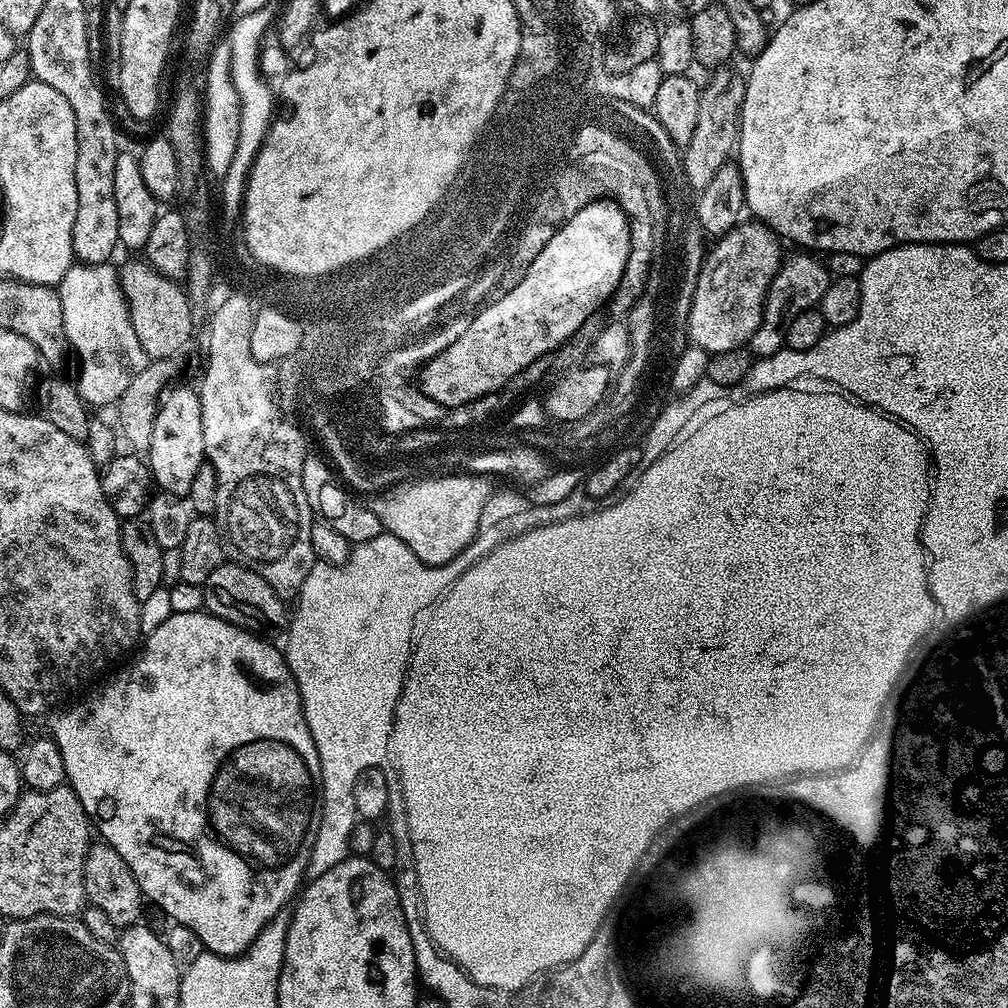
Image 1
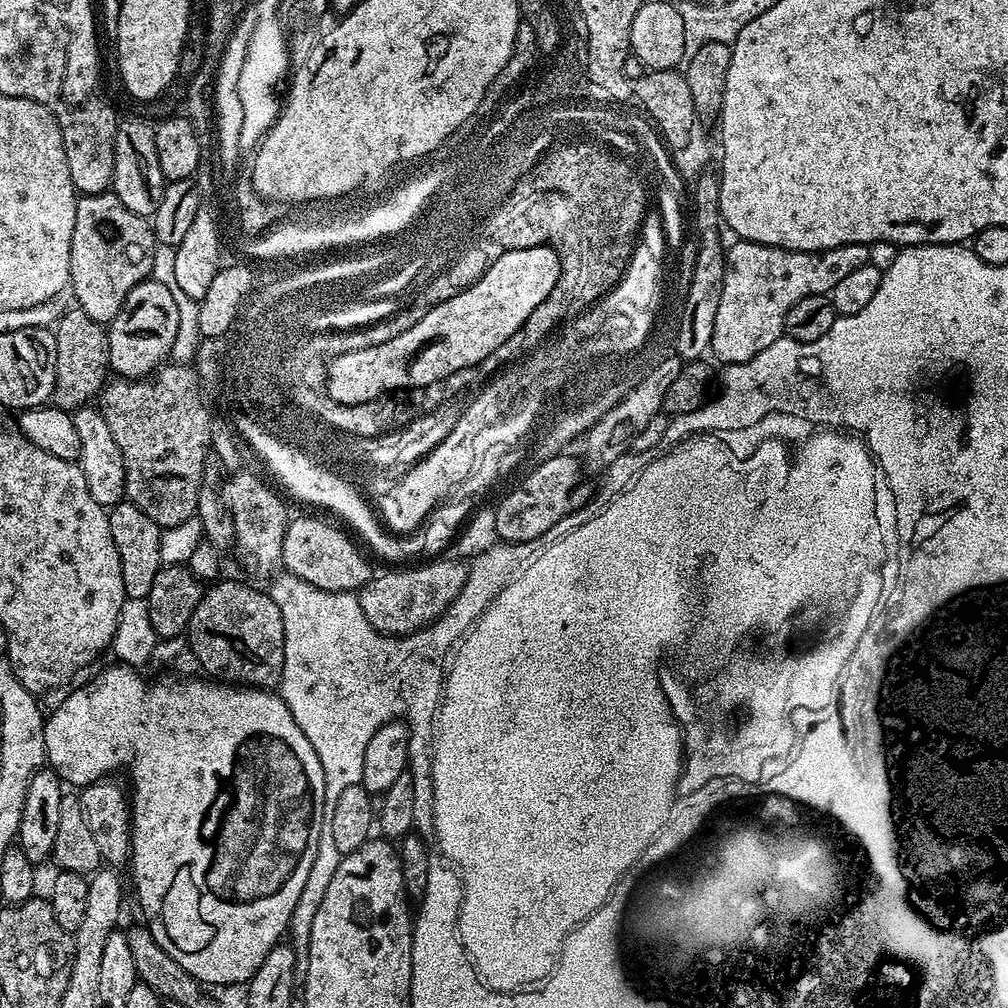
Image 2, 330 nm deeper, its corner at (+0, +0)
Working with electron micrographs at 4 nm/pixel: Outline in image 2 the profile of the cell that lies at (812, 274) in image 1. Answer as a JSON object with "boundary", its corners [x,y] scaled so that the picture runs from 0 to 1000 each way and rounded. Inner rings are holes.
{"boundary":[[[731,237],[729,241],[723,241],[718,251],[716,296],[712,296],[704,346],[705,352],[710,352],[718,363],[735,361],[748,355],[748,351],[761,349],[766,340],[778,333],[778,316],[788,300],[801,294],[824,292],[835,276],[862,261],[859,242],[827,244],[814,250],[789,250],[750,242],[747,238]]]}

